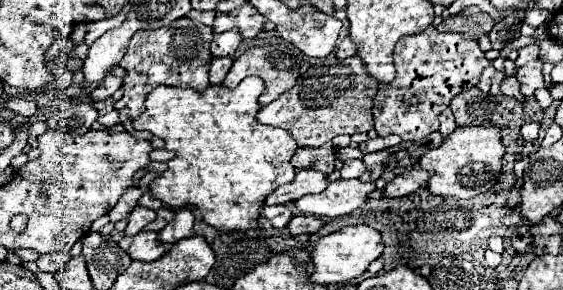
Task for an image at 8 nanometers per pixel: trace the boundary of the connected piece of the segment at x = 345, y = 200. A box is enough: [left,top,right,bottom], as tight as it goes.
[295,180,375,218]

